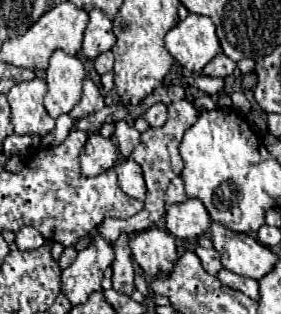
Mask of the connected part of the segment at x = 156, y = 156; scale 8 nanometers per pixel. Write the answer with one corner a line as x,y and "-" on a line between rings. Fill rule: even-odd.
174,100
172,104
168,104
168,120
166,120
166,124
162,128
148,128
140,136
140,144
130,154
130,160
140,164
142,172
144,172
144,180
146,180
146,188
148,188
148,194
146,194
146,200
144,200
144,210
138,212
134,218
128,218
128,220
106,218
100,224
100,234
106,234
106,238
110,238
110,242
116,242
118,234
122,234
122,232
148,230
150,226
154,226
164,216
164,212
166,212
166,202
164,202
166,186
184,168
182,156
178,152
178,146
182,142
184,132
198,122
198,116
200,116
200,112
196,110
196,106
192,102
188,102
188,100

